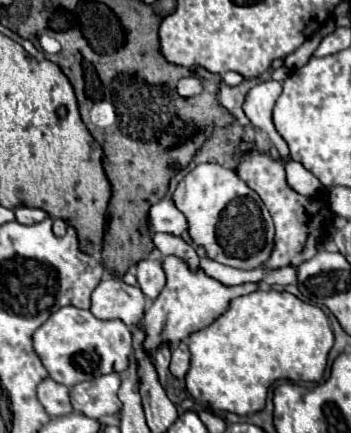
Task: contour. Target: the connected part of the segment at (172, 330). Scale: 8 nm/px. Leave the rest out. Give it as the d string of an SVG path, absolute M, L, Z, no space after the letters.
M166 256L162 260L162 268L166 272L166 286L160 292L160 296L152 302L152 306L146 310L146 316L140 324L140 330L146 334L142 348L150 354L150 358L154 358L160 344L166 342L172 350L174 346L178 346L182 338L188 338L192 332L210 326L222 312L226 312L230 300L258 290L258 284L242 284L242 286L226 288L220 282L208 278L202 270L196 274L190 272L188 266L176 256Z

